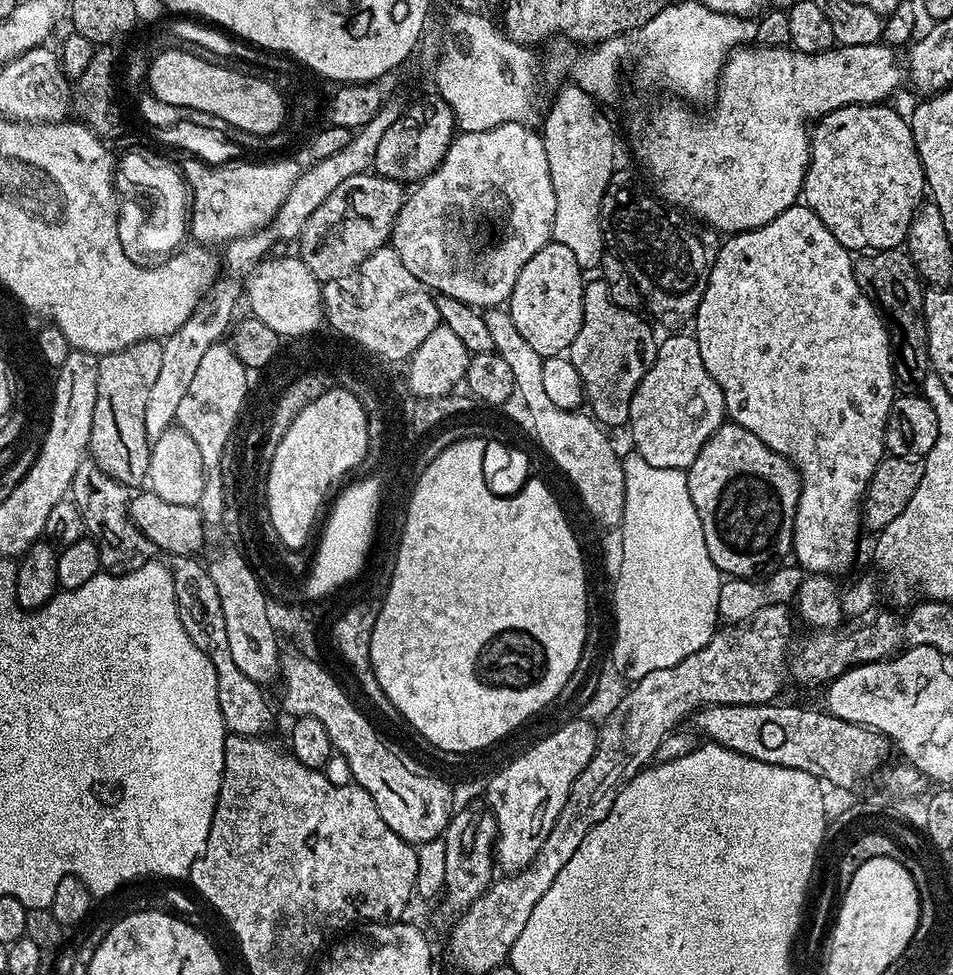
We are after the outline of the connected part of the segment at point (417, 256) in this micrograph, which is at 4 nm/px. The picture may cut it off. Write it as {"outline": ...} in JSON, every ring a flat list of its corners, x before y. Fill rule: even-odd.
{"outline":[[506,156,488,158,484,160,484,164,476,166,474,160,472,166,464,164,460,166,460,162,456,162,456,166,448,168,448,172,450,174,446,182,444,160,433,172,419,181,420,185,413,192,411,189,407,193,402,210,392,227,390,247,396,251,398,258,402,258,406,270,410,270,410,274,414,274,414,278,418,278,418,282,425,284,433,293,448,295,477,310,499,309,507,305,522,266,526,266,526,262,530,262,530,258,534,258,534,254,538,254,542,246,550,243,540,242,540,236,538,238,528,236,528,242,536,240,536,244,532,252,526,250,524,234,544,230,540,220,544,220,546,210,540,210,540,206,538,210,534,210,536,204,532,202,534,194,532,192,526,194,526,186,516,184,514,176,508,176,512,170,510,170,510,158]]}

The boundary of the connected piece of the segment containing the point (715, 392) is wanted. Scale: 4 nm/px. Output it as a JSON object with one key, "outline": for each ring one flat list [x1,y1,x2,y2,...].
{"outline":[[668,334,664,341,659,341,655,358,649,363,638,390,634,390,627,427,632,428,632,440,636,443,635,455,646,458,650,466,686,470,694,458,698,458,702,446,706,446,708,439,725,423,726,413,724,391,718,382,714,382,714,378,710,378,710,370,706,370,706,362,702,362,702,350,698,350,695,335,676,335,680,334]]}

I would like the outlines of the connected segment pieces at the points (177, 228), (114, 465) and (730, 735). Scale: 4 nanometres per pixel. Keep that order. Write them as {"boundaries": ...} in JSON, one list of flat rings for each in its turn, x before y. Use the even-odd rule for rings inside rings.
{"boundaries":[[[128,152,121,160,119,157,115,165,114,183,117,197,148,196,148,209,145,212,136,200,130,201,128,209,122,212,123,219,124,216,128,219,128,228,126,224,122,232,124,247,135,253,137,264,163,264,166,254,175,254,185,247,190,236,190,220,186,215,186,184,181,169,179,172,168,164,155,164,140,152]],[[143,340,99,357,96,362,98,398,94,402,94,422,88,443,90,456,110,478,129,490,139,489,139,484,148,479,150,439,146,430,146,406,161,373,162,352,161,341]],[[778,703,711,704,708,708,699,709,691,717,690,724,704,735,705,741,720,744,724,748,754,758,758,762,770,762,774,766,786,766,790,770,796,770,799,765,800,768,823,773,823,776,828,777,829,780,845,785,853,784,860,780,861,776,866,776,876,764,880,763,880,757,884,756,890,748,889,738,882,733,843,721,842,718,833,716,827,710,819,712,816,708,799,708,796,704]]]}

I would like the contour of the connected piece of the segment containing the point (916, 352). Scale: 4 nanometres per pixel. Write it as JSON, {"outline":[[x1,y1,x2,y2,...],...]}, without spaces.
{"outline":[[903,247,877,248,857,255,854,260,856,281,869,294,874,294,888,331,888,341,892,347,892,367,901,385,923,385,930,374,928,362,928,327,924,317,925,285,914,262]]}

